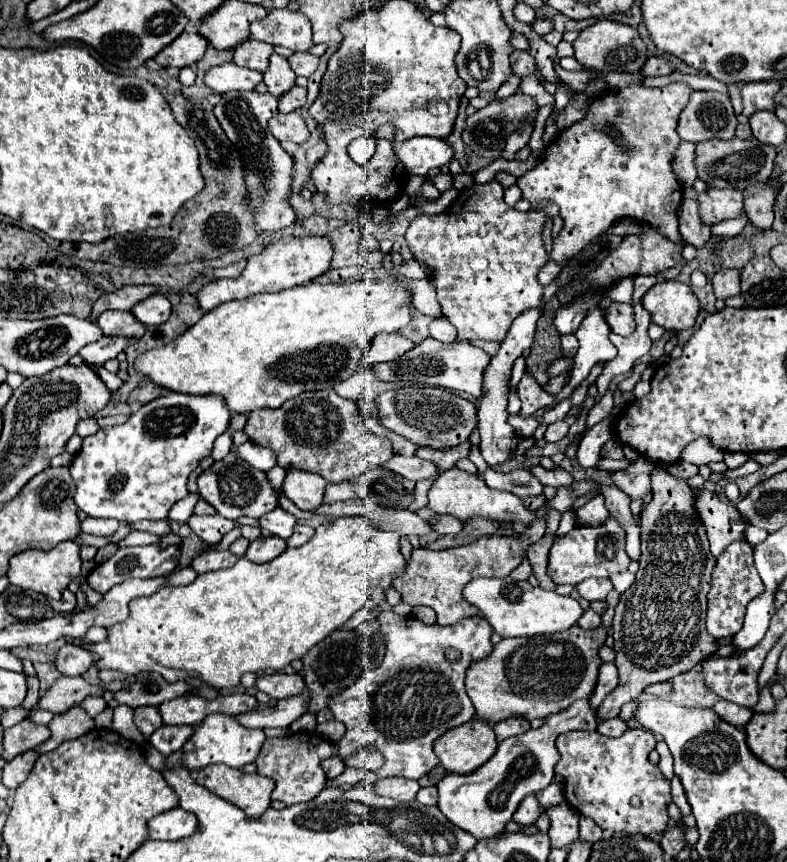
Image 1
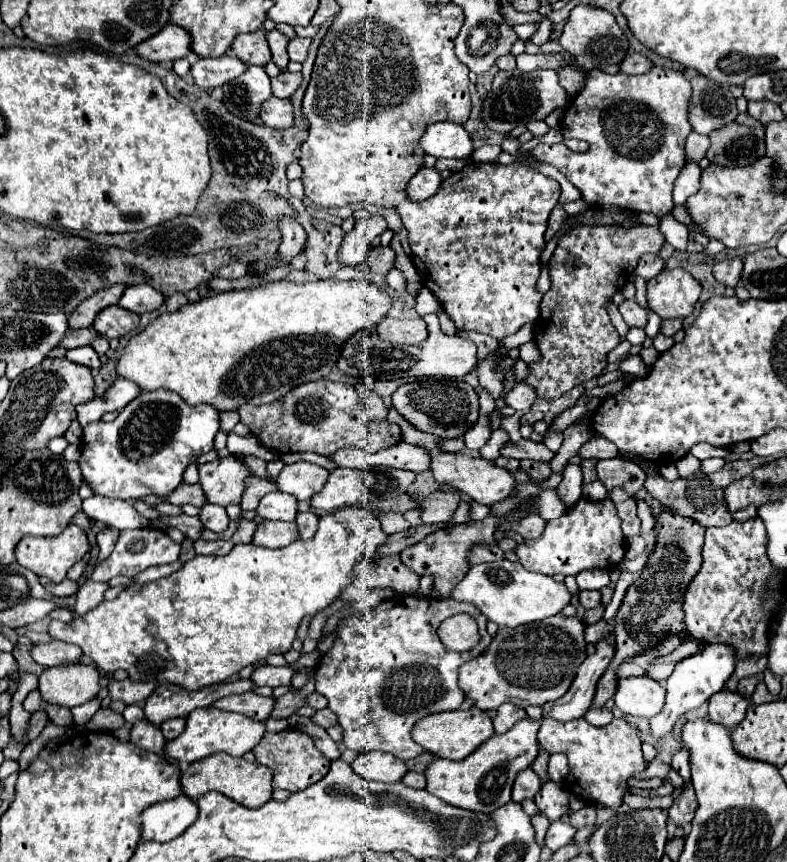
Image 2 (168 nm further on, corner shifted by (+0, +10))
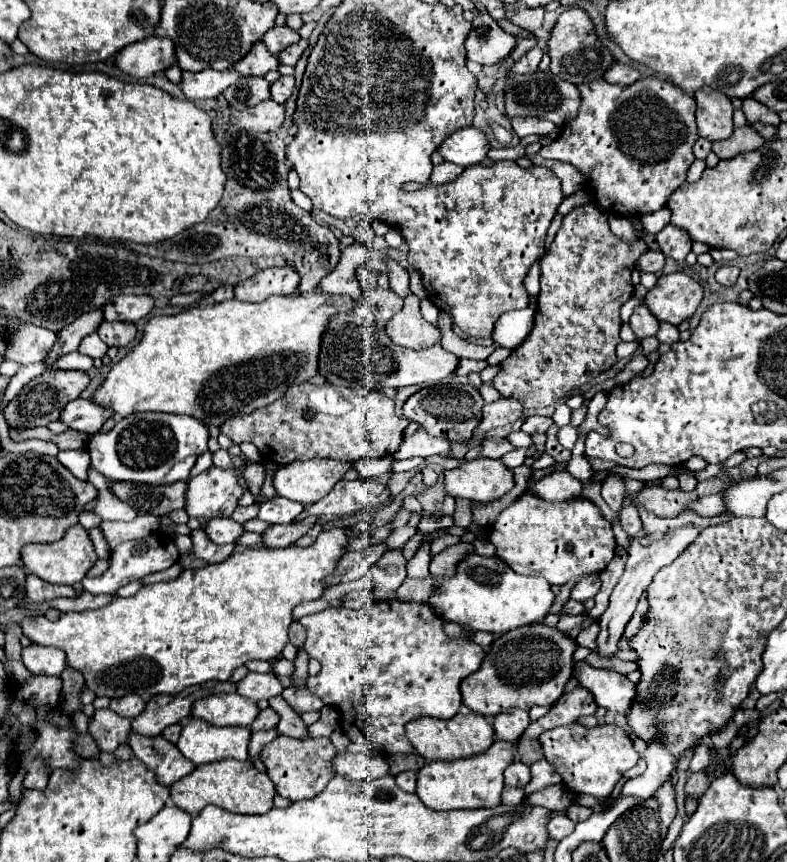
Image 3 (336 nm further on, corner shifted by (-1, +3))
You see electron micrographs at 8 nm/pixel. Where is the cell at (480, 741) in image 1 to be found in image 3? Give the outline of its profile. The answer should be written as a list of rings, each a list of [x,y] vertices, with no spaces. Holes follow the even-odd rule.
[[[458,712],[450,720],[436,720],[436,718],[412,720],[410,724],[406,724],[406,738],[410,740],[414,750],[426,760],[456,760],[484,752],[494,742],[494,728],[480,714]]]

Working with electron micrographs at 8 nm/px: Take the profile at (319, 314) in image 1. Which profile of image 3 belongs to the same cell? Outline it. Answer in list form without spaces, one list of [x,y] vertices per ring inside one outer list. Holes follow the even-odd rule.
[[[316,290],[308,298],[304,298],[304,296],[270,296],[268,300],[258,302],[258,304],[248,304],[248,302],[240,302],[240,300],[232,298],[232,300],[220,302],[220,304],[208,304],[204,308],[194,306],[194,308],[180,312],[180,314],[174,314],[174,316],[154,316],[146,322],[142,340],[132,348],[132,352],[128,352],[120,362],[114,364],[114,368],[108,372],[104,384],[92,394],[92,402],[114,410],[114,414],[118,414],[120,418],[126,418],[128,414],[136,414],[136,412],[168,412],[168,414],[188,414],[188,416],[200,420],[206,426],[212,426],[212,424],[220,426],[228,418],[252,414],[254,410],[268,406],[270,402],[280,400],[292,384],[302,384],[302,382],[308,382],[312,376],[316,376],[318,374],[320,340],[322,340],[322,332],[328,324],[328,318],[334,316],[334,314],[340,314],[340,312],[348,312],[354,306],[356,306],[356,302],[350,300],[348,296],[328,296],[320,290]]]

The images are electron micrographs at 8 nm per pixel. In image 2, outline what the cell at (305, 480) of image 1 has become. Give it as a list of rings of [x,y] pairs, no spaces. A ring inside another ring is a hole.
[[[297,461],[291,465],[285,465],[283,471],[279,473],[277,487],[299,501],[309,501],[315,493],[319,493],[329,477],[329,471],[309,463],[309,461]]]

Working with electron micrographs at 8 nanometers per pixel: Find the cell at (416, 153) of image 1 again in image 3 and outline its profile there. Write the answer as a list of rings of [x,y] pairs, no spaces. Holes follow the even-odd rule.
[[[462,128],[448,136],[438,152],[444,156],[444,160],[460,164],[460,166],[474,166],[480,164],[490,150],[490,142],[486,138],[486,132],[480,128]]]

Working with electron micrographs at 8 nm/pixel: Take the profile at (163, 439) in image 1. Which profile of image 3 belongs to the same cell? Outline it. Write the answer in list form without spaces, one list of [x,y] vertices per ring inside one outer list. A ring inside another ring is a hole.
[[[142,412],[130,414],[116,422],[106,434],[94,434],[88,440],[92,456],[92,468],[106,478],[122,482],[144,482],[144,484],[168,484],[176,480],[188,480],[196,458],[208,450],[208,430],[202,422],[190,416]]]

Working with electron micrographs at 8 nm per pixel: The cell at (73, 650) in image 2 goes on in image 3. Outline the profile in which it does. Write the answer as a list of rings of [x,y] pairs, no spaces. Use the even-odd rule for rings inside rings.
[[[30,644],[22,650],[22,662],[32,674],[62,674],[66,668],[66,656],[58,648],[42,648],[38,644]]]

